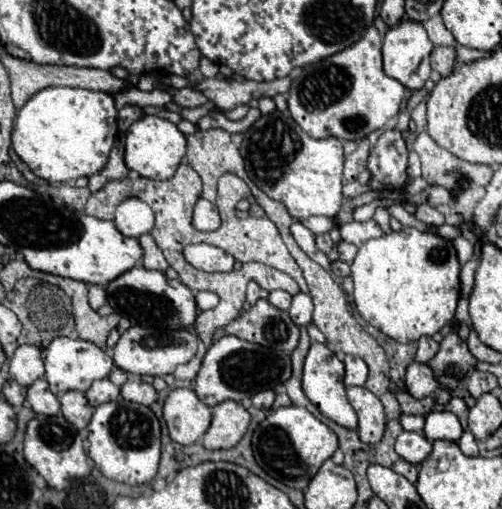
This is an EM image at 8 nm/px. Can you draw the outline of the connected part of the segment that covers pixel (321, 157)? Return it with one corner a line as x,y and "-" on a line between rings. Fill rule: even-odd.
274,111
270,115
262,115
244,133
240,153
246,161
248,177
270,199
284,203
294,219
302,221
312,215
334,217
340,211
344,199
344,151
338,139
312,139
298,127
288,111

